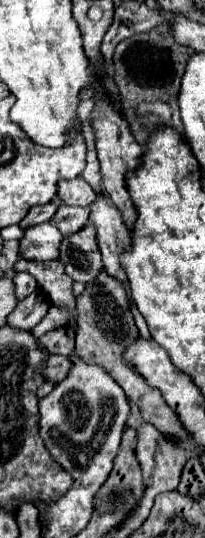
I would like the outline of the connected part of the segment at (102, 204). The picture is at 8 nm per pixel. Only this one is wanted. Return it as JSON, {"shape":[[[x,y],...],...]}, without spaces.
{"shape":[[[97,196],[91,208],[93,208],[91,222],[95,224],[97,230],[97,242],[103,254],[105,272],[117,278],[123,286],[127,286],[127,276],[121,268],[119,256],[131,248],[129,242],[131,232],[125,228],[125,224],[121,222],[121,212],[111,204],[111,200],[107,200],[107,196]]]}

